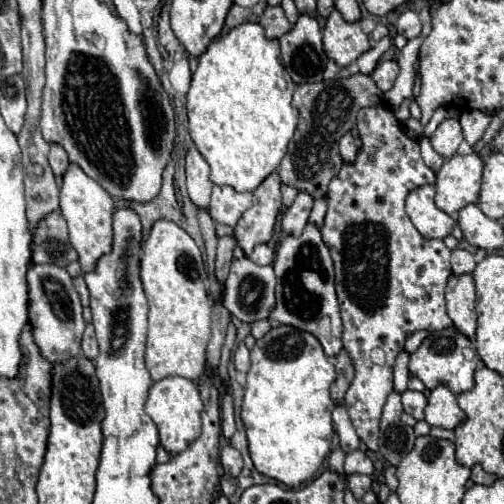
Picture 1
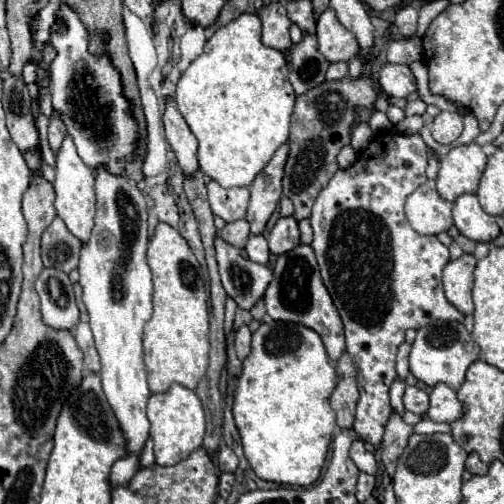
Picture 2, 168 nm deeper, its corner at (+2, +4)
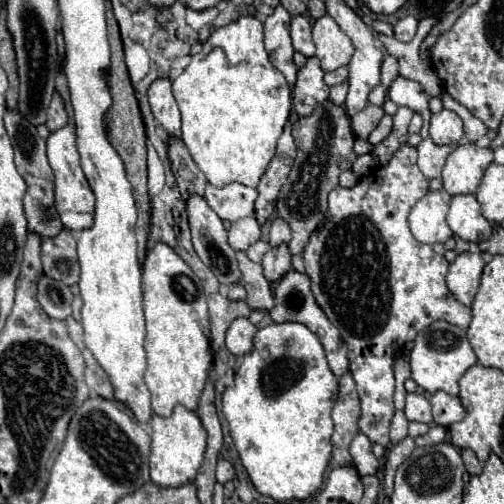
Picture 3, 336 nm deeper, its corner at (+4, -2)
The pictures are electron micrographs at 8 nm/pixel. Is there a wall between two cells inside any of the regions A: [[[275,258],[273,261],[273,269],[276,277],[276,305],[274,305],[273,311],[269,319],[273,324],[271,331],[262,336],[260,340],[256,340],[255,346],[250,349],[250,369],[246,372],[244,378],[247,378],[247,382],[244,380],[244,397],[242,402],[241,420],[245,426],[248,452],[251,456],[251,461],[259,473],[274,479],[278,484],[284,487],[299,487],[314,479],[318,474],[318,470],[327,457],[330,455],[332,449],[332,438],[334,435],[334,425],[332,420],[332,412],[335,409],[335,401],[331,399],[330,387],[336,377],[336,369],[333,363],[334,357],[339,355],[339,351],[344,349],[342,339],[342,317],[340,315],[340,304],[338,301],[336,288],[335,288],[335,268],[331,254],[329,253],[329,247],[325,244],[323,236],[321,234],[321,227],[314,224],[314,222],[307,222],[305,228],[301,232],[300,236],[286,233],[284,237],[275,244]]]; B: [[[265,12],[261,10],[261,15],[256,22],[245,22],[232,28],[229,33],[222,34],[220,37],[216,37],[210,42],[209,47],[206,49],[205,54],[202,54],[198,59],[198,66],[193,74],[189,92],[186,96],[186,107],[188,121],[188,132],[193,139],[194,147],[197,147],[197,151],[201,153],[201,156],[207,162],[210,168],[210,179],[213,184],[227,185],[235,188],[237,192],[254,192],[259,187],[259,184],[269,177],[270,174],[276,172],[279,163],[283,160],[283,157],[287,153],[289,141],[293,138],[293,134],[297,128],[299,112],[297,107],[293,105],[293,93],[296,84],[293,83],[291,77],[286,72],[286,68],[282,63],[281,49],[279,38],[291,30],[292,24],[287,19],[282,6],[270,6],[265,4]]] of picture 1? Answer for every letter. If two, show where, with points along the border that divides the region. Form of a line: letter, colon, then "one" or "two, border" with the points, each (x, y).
A: two, border (275, 323), (292, 325), (298, 329), (308, 331), (320, 343), (323, 351), (332, 360)
B: two, border (257, 22), (268, 37), (277, 39)

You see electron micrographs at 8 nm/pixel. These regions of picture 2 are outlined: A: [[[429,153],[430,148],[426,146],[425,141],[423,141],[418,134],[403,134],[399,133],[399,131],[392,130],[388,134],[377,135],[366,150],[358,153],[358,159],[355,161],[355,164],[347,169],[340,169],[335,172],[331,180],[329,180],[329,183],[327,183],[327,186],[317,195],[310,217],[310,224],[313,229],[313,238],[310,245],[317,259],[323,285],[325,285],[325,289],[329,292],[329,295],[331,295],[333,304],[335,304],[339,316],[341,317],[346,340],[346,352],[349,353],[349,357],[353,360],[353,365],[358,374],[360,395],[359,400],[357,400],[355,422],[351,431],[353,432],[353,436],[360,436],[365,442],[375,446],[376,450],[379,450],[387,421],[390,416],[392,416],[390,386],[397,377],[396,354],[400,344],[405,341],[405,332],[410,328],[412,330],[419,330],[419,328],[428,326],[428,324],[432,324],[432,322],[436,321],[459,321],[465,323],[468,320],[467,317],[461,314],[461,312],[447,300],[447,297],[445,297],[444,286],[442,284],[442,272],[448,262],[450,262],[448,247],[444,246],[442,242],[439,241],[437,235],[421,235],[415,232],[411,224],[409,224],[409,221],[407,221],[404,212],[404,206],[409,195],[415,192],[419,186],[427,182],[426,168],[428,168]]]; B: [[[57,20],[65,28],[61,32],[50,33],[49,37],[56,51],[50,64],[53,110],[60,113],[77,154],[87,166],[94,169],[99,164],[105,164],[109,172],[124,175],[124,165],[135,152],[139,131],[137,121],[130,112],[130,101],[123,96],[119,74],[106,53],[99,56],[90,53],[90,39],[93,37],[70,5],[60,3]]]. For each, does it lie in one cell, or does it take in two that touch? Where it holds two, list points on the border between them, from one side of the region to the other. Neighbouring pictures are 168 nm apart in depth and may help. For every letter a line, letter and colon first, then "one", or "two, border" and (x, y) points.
A: one
B: one

